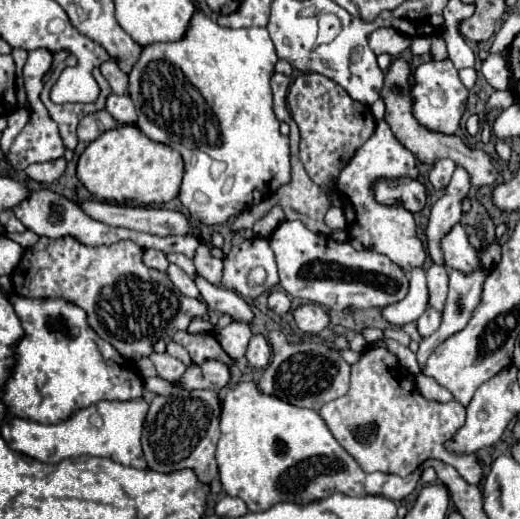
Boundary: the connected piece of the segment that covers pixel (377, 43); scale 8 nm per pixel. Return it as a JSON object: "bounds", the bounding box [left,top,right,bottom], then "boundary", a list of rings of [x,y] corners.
{"bounds":[369,27,411,57],"boundary":[[[379,27],[377,31],[373,31],[369,35],[369,47],[375,55],[381,53],[389,53],[393,57],[397,57],[399,53],[403,53],[407,47],[411,45],[411,37],[401,35],[397,29],[393,27]]]}

